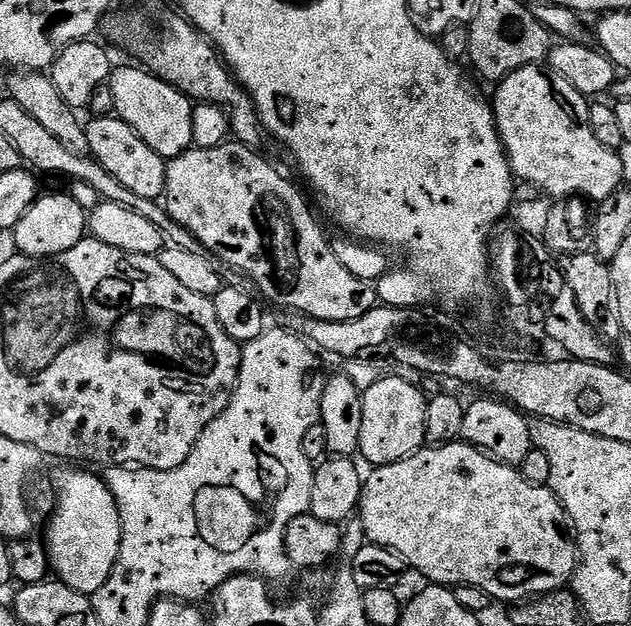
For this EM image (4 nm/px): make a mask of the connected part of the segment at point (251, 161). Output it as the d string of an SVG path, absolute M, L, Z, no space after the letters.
M228 140L217 148L192 148L170 159L163 189L168 216L187 229L208 255L214 256L224 267L240 270L268 303L271 301L275 306L284 306L288 312L298 312L304 318L319 321L355 321L365 316L377 305L376 287L365 280L357 280L357 276L337 260L334 245L327 243L311 211L312 203L307 203L302 192L261 155L240 142Z

